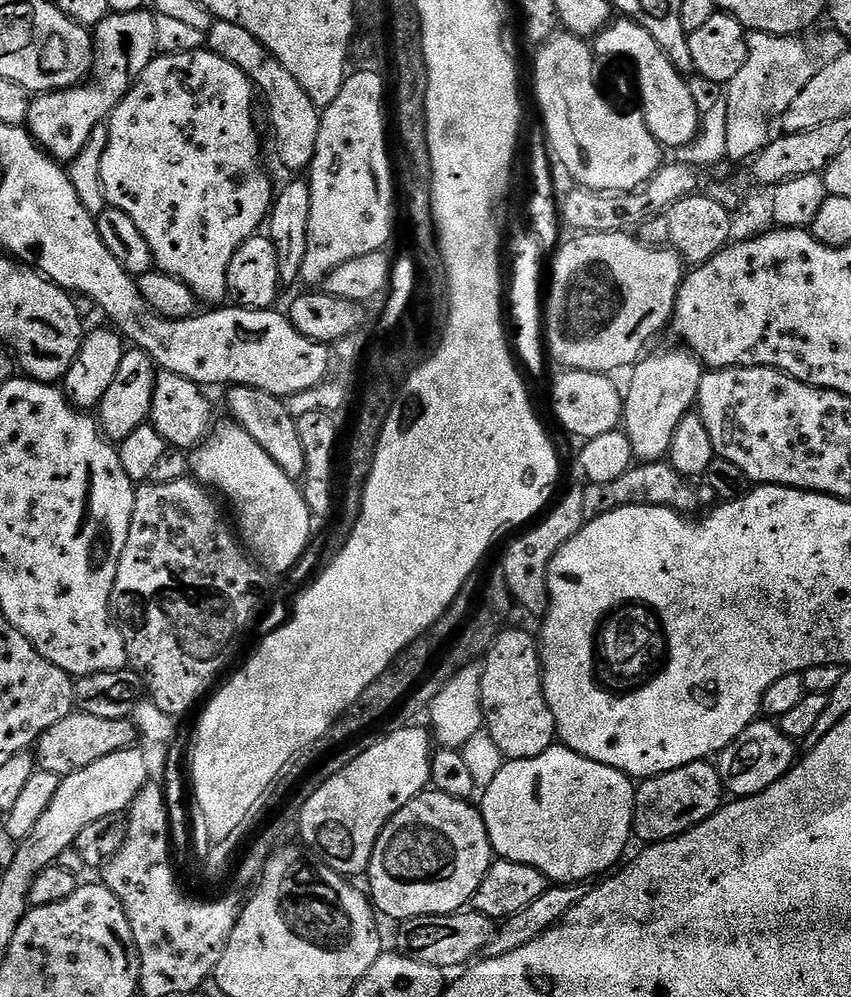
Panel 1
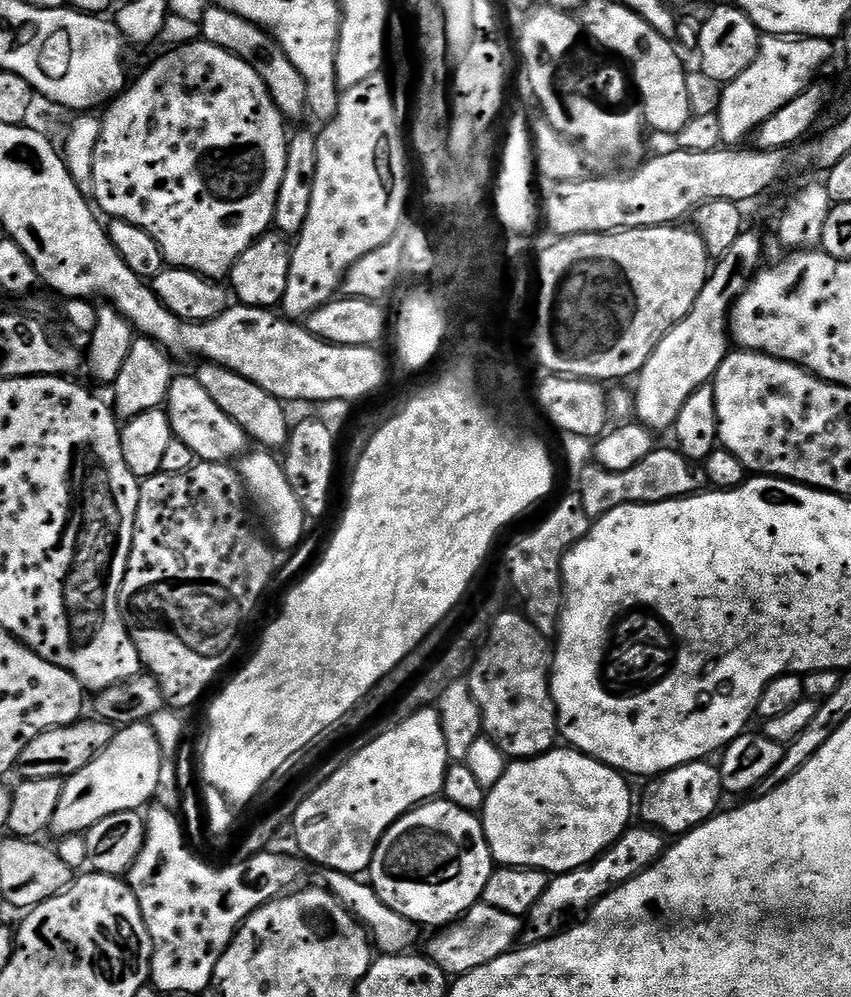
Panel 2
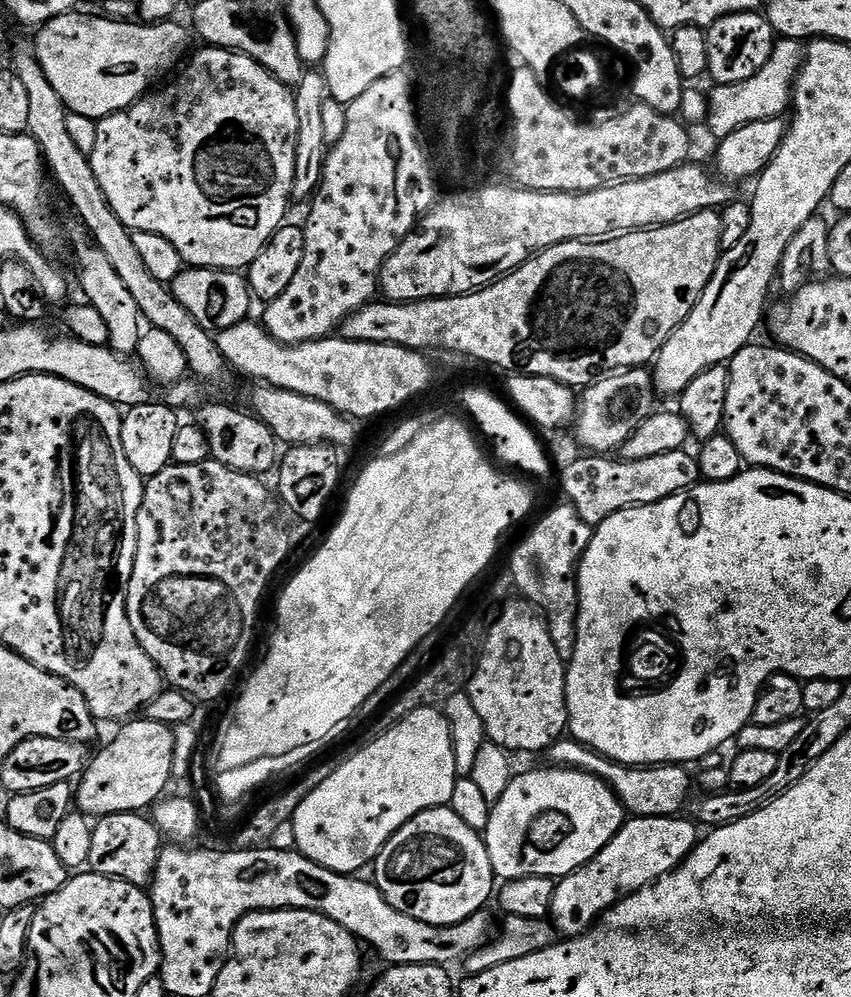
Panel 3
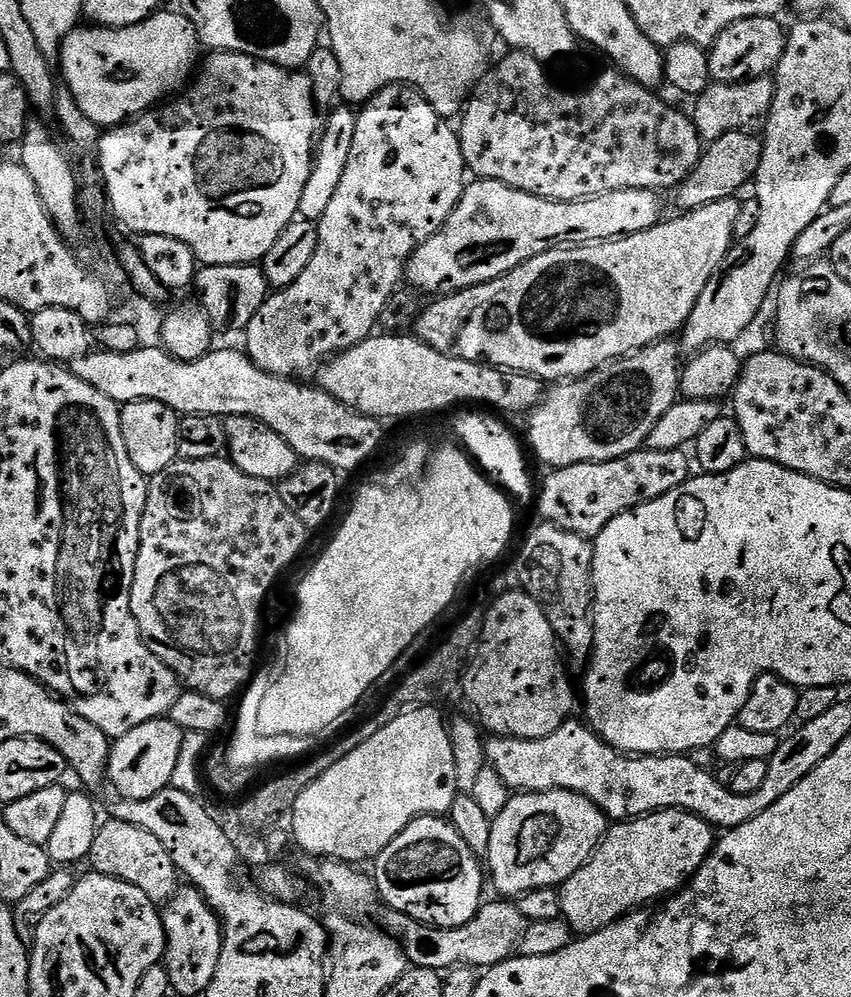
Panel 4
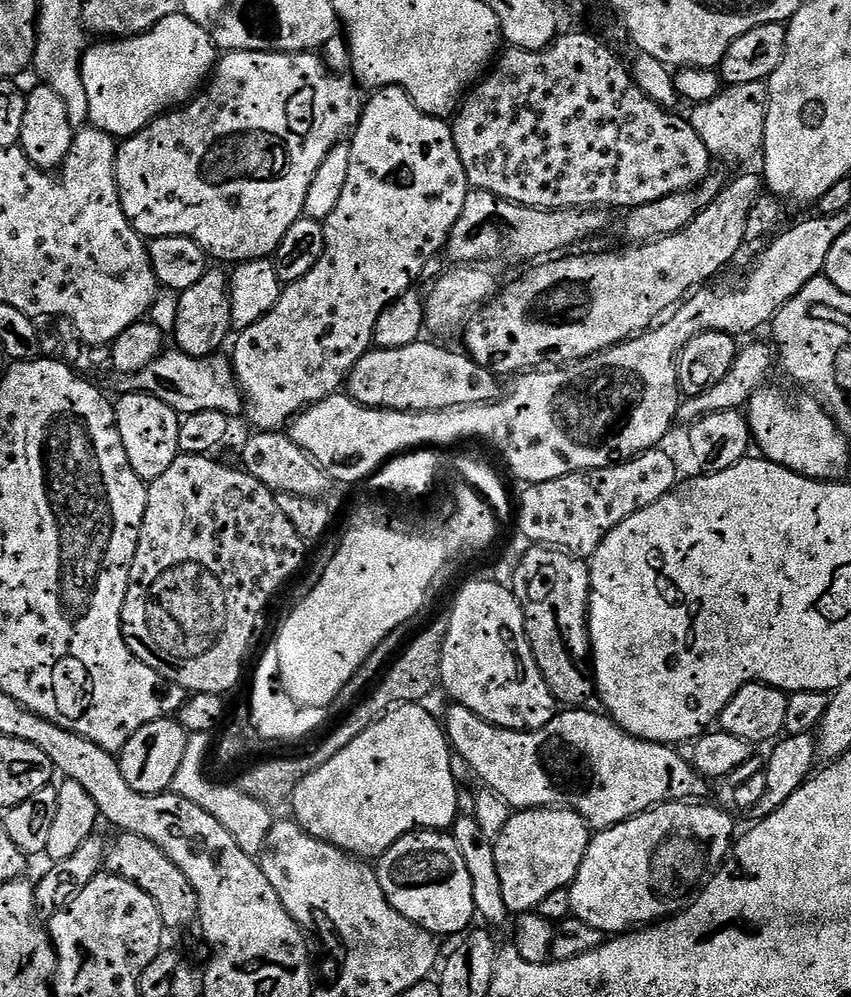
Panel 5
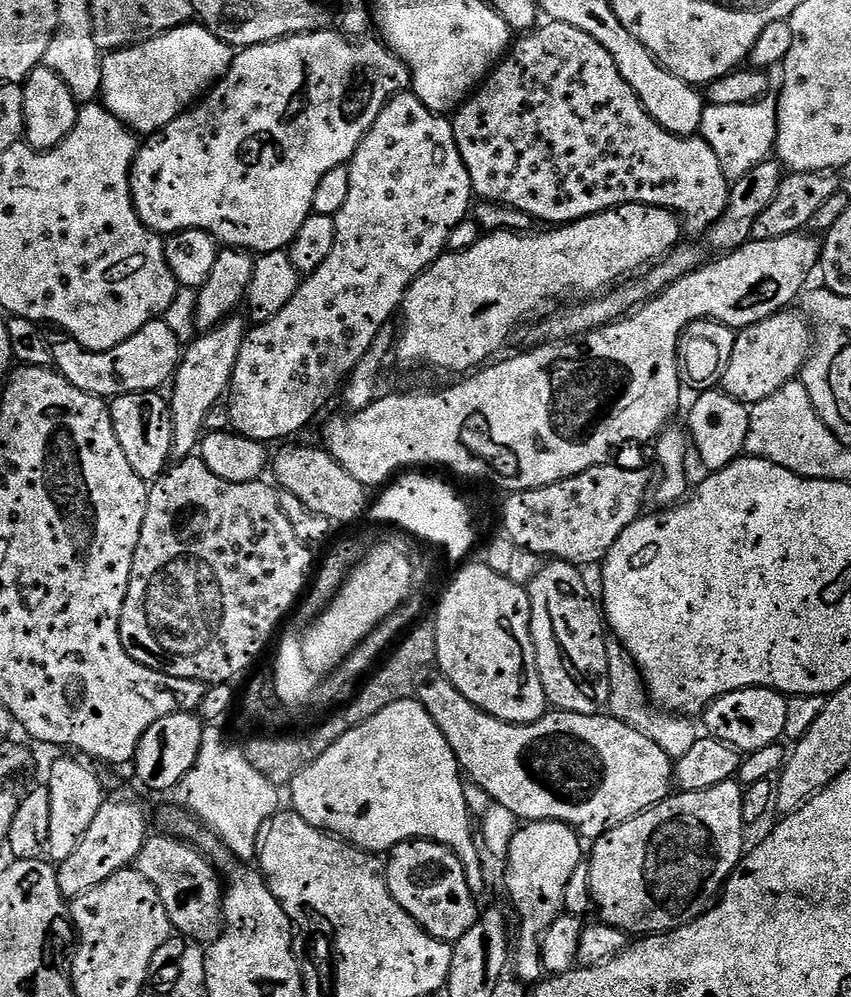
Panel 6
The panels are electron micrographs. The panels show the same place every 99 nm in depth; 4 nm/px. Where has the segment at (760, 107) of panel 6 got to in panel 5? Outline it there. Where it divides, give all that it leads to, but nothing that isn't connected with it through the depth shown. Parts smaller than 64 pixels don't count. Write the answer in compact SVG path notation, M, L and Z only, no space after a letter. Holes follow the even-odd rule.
M763 80L749 84L733 84L725 87L710 102L702 102L691 109L690 119L694 130L698 130L698 138L706 142L709 152L717 161L748 160L751 156L759 157L764 147L764 131L766 130L766 114L768 113L768 86Z

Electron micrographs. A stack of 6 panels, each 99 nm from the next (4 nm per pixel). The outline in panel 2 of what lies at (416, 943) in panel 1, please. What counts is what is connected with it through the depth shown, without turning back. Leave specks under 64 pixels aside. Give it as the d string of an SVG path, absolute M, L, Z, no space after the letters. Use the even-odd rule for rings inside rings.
M481 902L465 912L455 924L441 927L437 932L440 933L428 940L426 955L449 977L455 978L465 976L470 970L486 966L494 962L494 958L513 951L522 936L522 920L521 917L494 910L494 906Z

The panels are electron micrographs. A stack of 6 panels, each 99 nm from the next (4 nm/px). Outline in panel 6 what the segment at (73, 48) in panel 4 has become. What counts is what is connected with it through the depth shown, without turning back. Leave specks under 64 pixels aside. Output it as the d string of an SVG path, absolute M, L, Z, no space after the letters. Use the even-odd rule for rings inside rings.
M199 22L183 24L141 44L131 44L129 48L120 48L116 52L107 53L100 61L102 103L110 114L114 114L127 128L131 128L137 134L161 132L170 122L174 122L174 118L188 111L215 88L216 83L230 70L233 55L232 45L215 36L203 24Z

